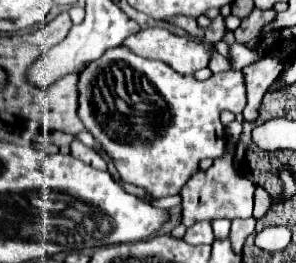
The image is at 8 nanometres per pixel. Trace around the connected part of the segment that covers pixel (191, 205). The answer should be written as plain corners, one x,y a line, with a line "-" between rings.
227,145
226,158
215,159
208,172
196,172
186,186
182,188
182,224
192,226
202,220
216,220
216,218
250,218
254,206
254,183
240,174
236,174
233,167
233,153

